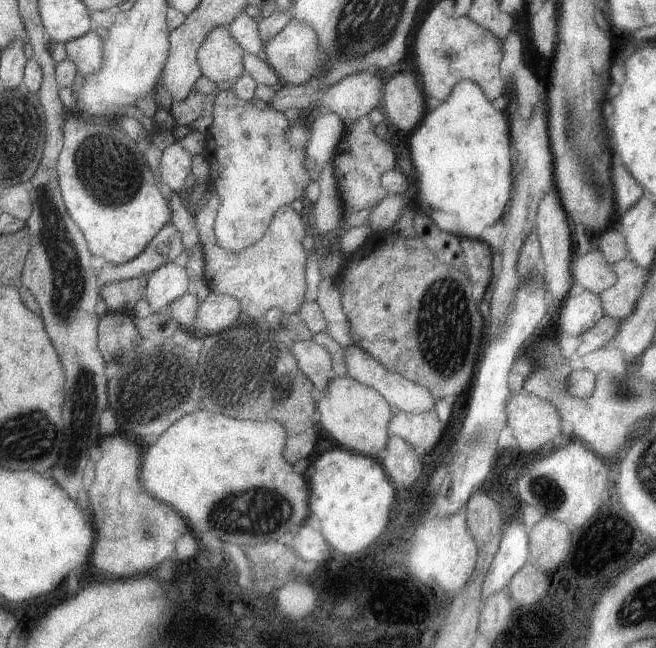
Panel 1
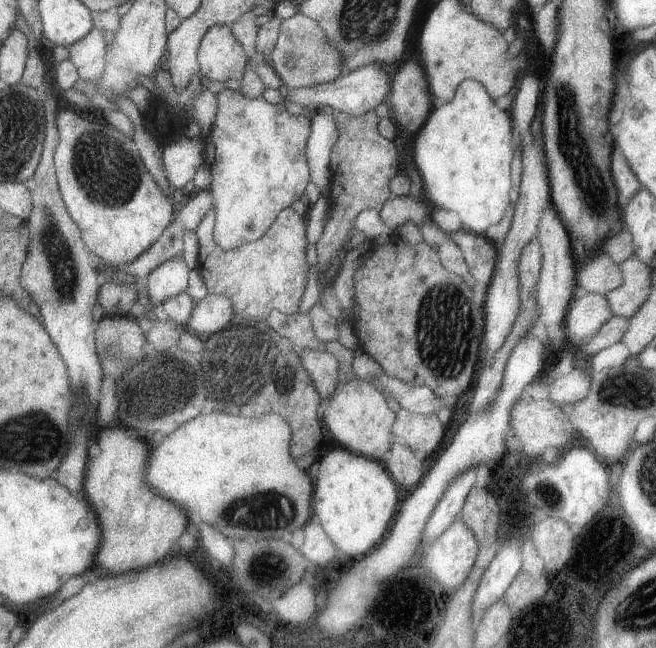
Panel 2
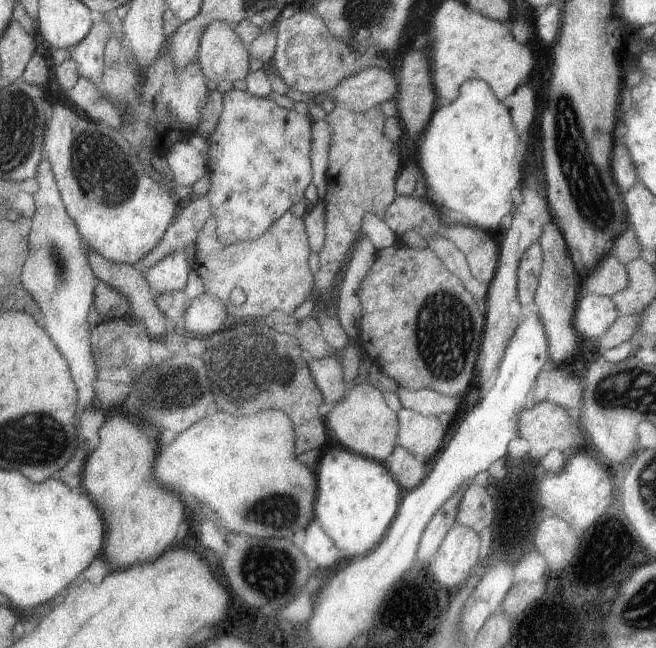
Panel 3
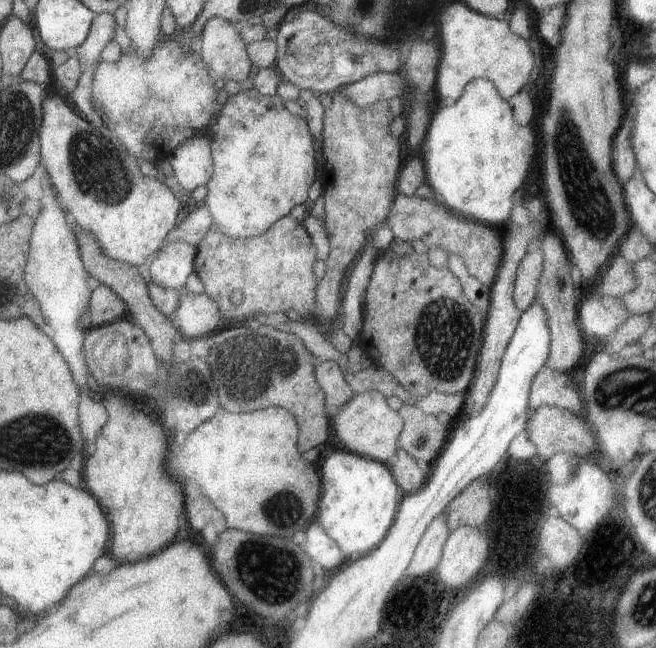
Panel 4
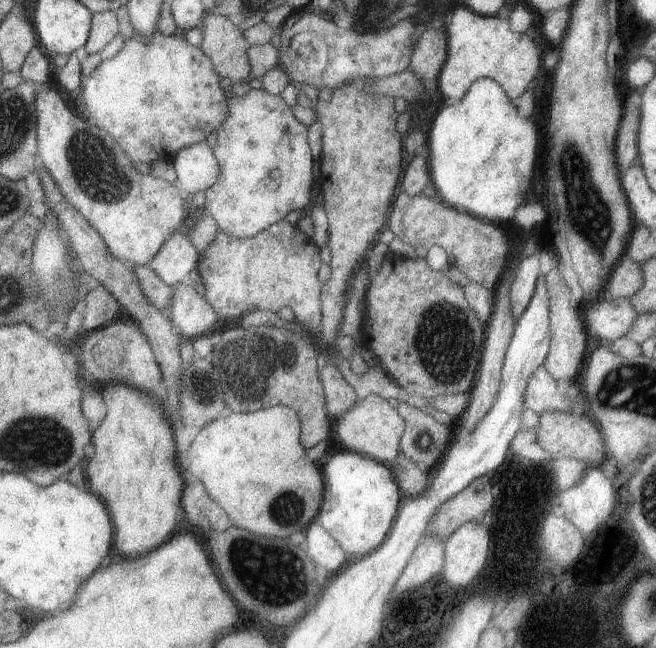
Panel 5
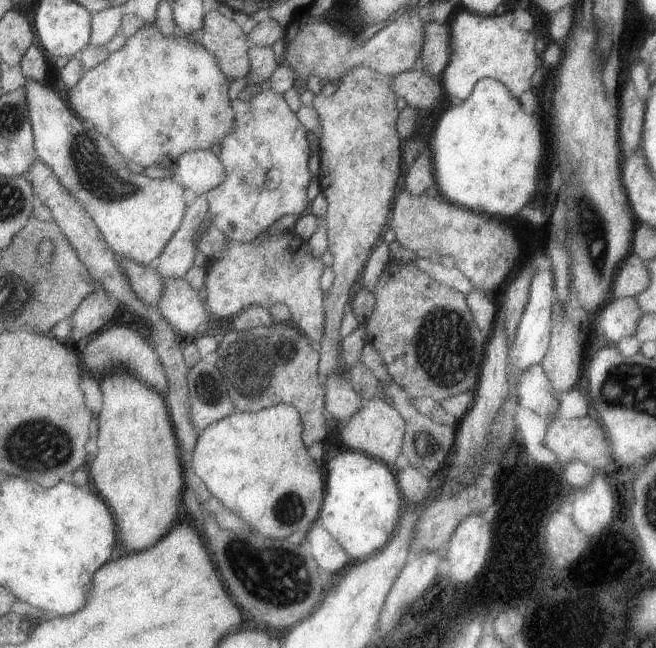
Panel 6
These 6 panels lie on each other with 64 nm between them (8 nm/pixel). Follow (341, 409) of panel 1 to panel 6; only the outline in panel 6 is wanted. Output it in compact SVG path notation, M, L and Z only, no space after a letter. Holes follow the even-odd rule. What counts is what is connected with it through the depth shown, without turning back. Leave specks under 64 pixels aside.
M367 396L357 412L353 412L343 424L339 424L339 436L347 450L365 454L377 462L383 462L385 466L395 466L397 456L401 454L401 440L405 434L405 422L397 414L393 406L387 404L387 400L379 396Z

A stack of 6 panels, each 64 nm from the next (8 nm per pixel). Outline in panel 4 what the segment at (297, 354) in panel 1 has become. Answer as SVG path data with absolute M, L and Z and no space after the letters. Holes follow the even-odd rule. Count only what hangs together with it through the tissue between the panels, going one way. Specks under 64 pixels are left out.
M319 362L315 364L315 380L325 394L327 406L343 406L355 394L345 380L345 374L337 362Z

